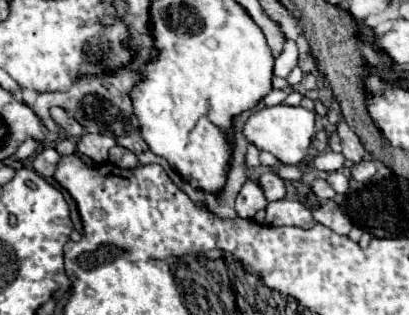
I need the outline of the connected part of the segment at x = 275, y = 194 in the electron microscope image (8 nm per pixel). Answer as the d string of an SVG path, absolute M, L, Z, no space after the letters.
M267 171L259 177L259 185L265 191L265 197L269 201L279 201L285 197L285 181L275 173L275 171Z

